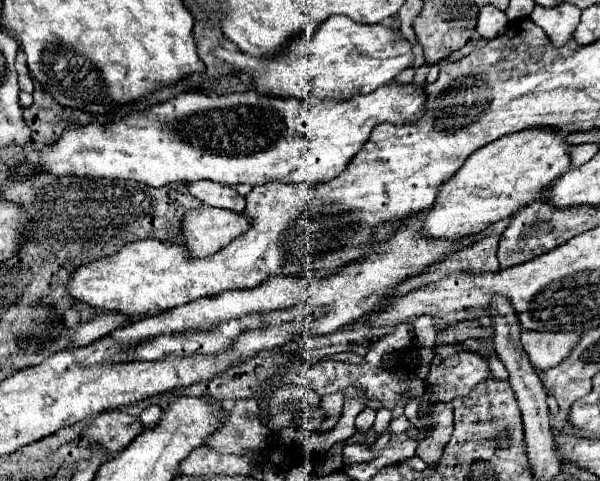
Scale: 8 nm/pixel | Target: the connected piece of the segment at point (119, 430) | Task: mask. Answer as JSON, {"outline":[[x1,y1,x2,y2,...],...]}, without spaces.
{"outline":[[110,410,92,418,92,422,80,432,88,442,100,442,108,448,108,452,116,454,126,448,136,432,142,430,142,422,136,416,130,416,120,410]]}

